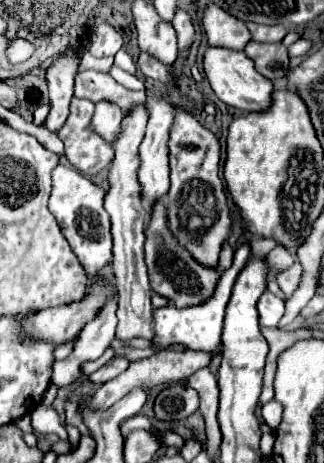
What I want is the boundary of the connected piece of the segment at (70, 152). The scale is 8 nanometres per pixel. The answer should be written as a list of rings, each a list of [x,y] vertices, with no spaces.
[[[74,98],[70,104],[70,116],[58,130],[66,158],[84,176],[98,176],[112,162],[112,148],[90,130],[92,112],[92,102]]]

